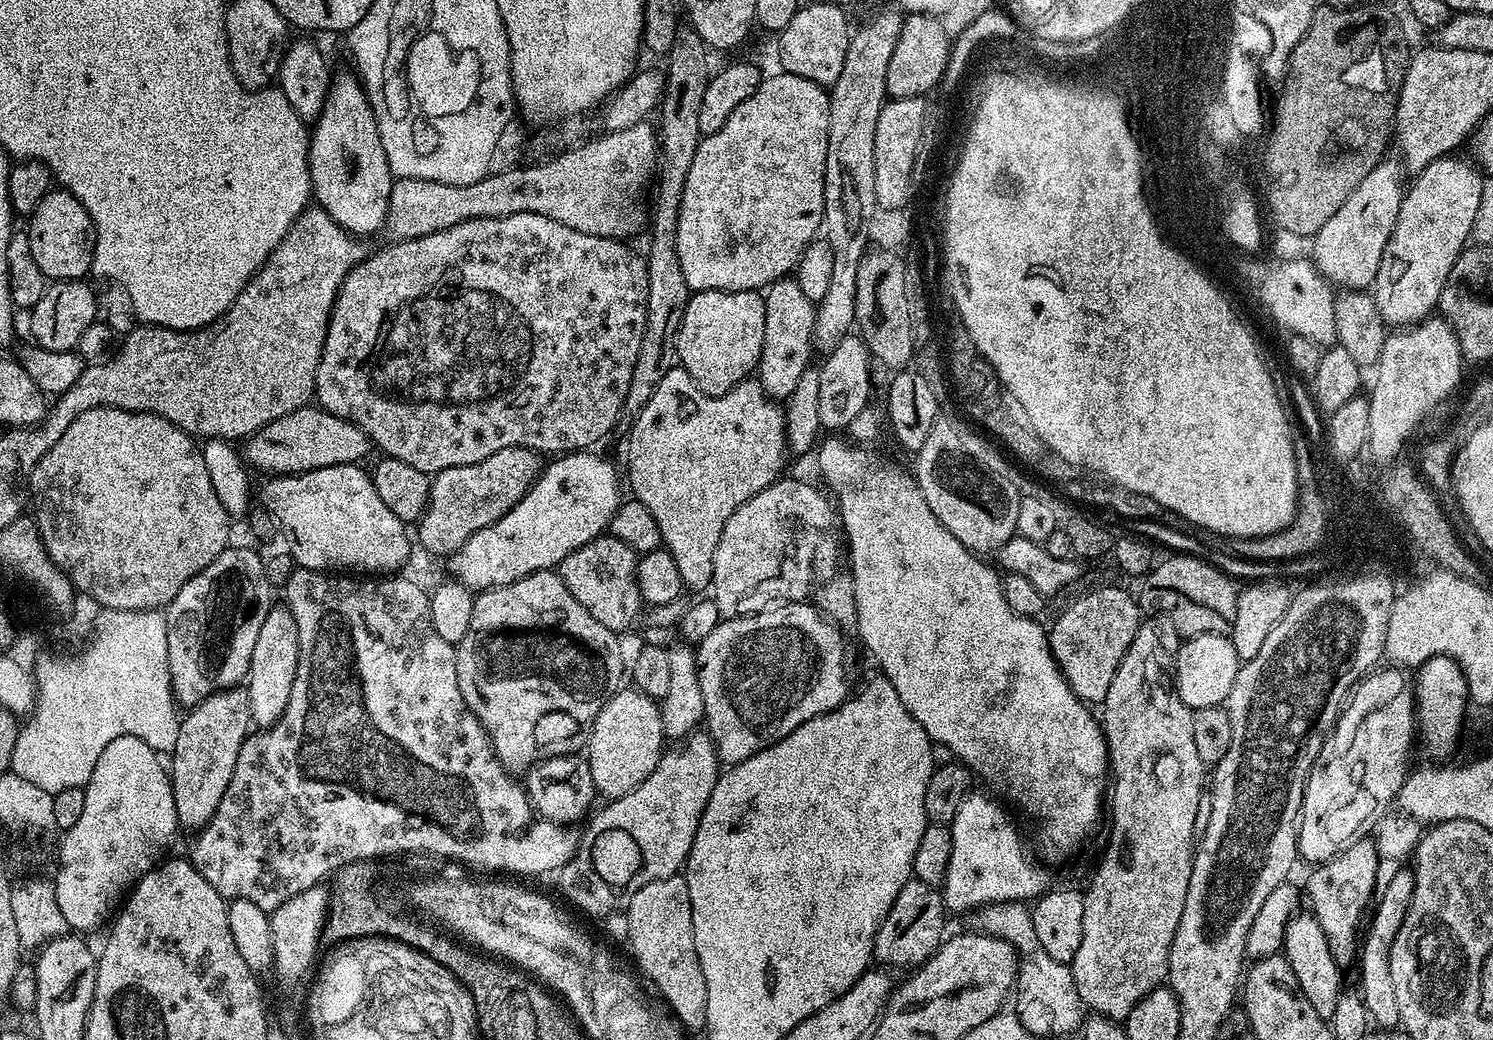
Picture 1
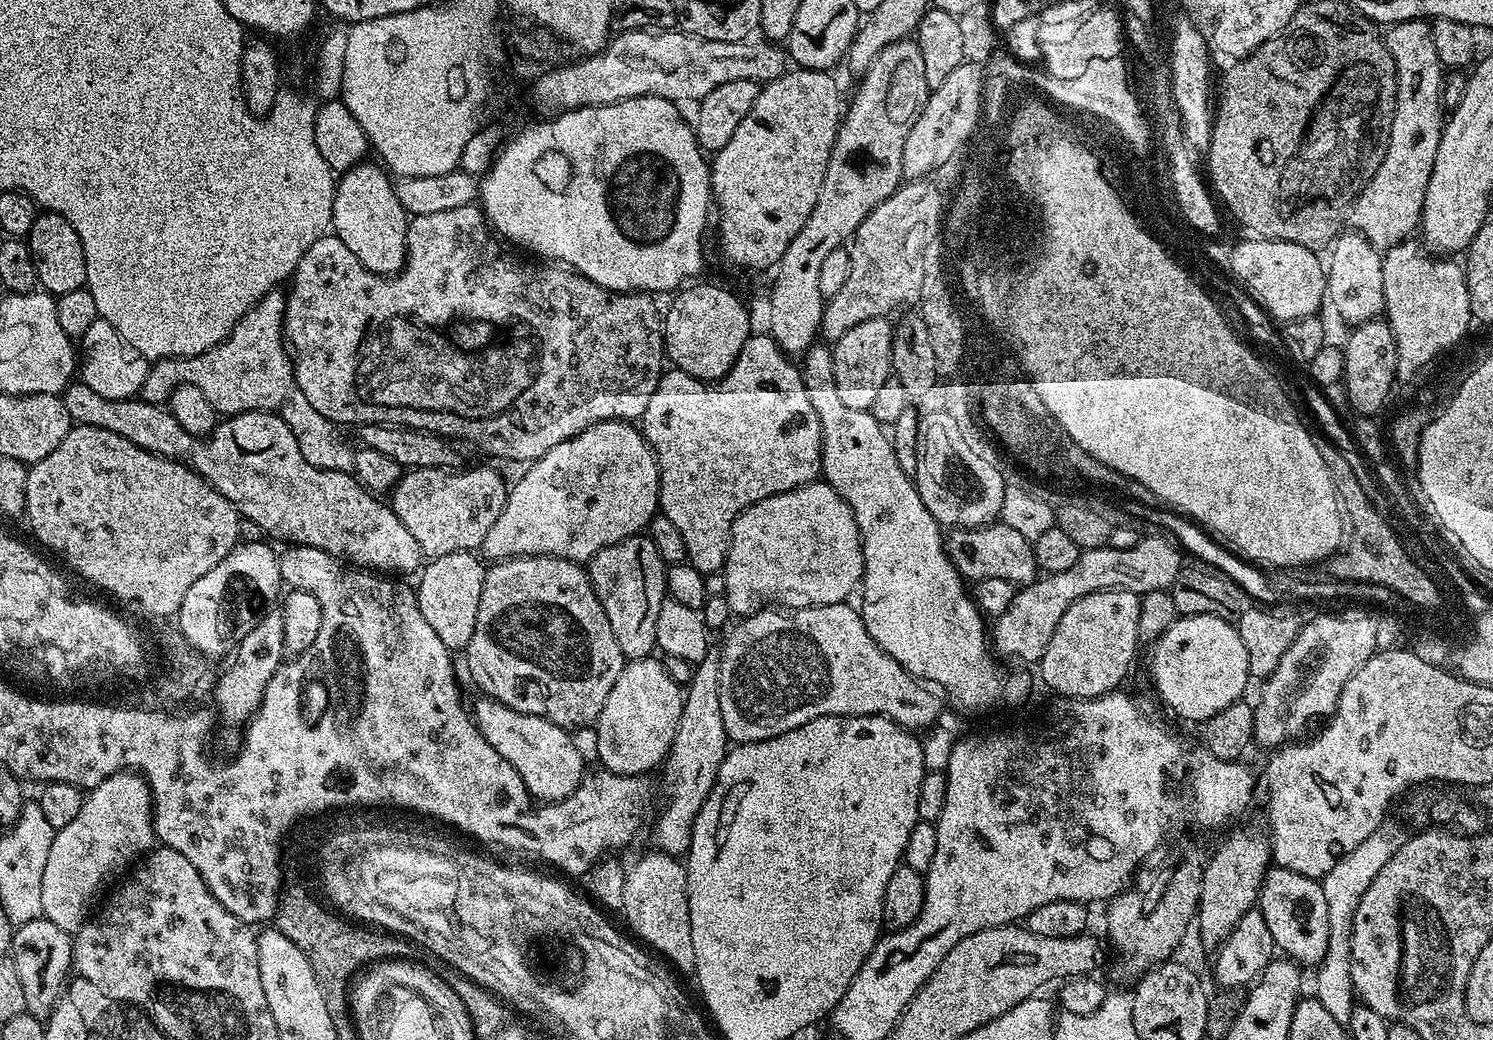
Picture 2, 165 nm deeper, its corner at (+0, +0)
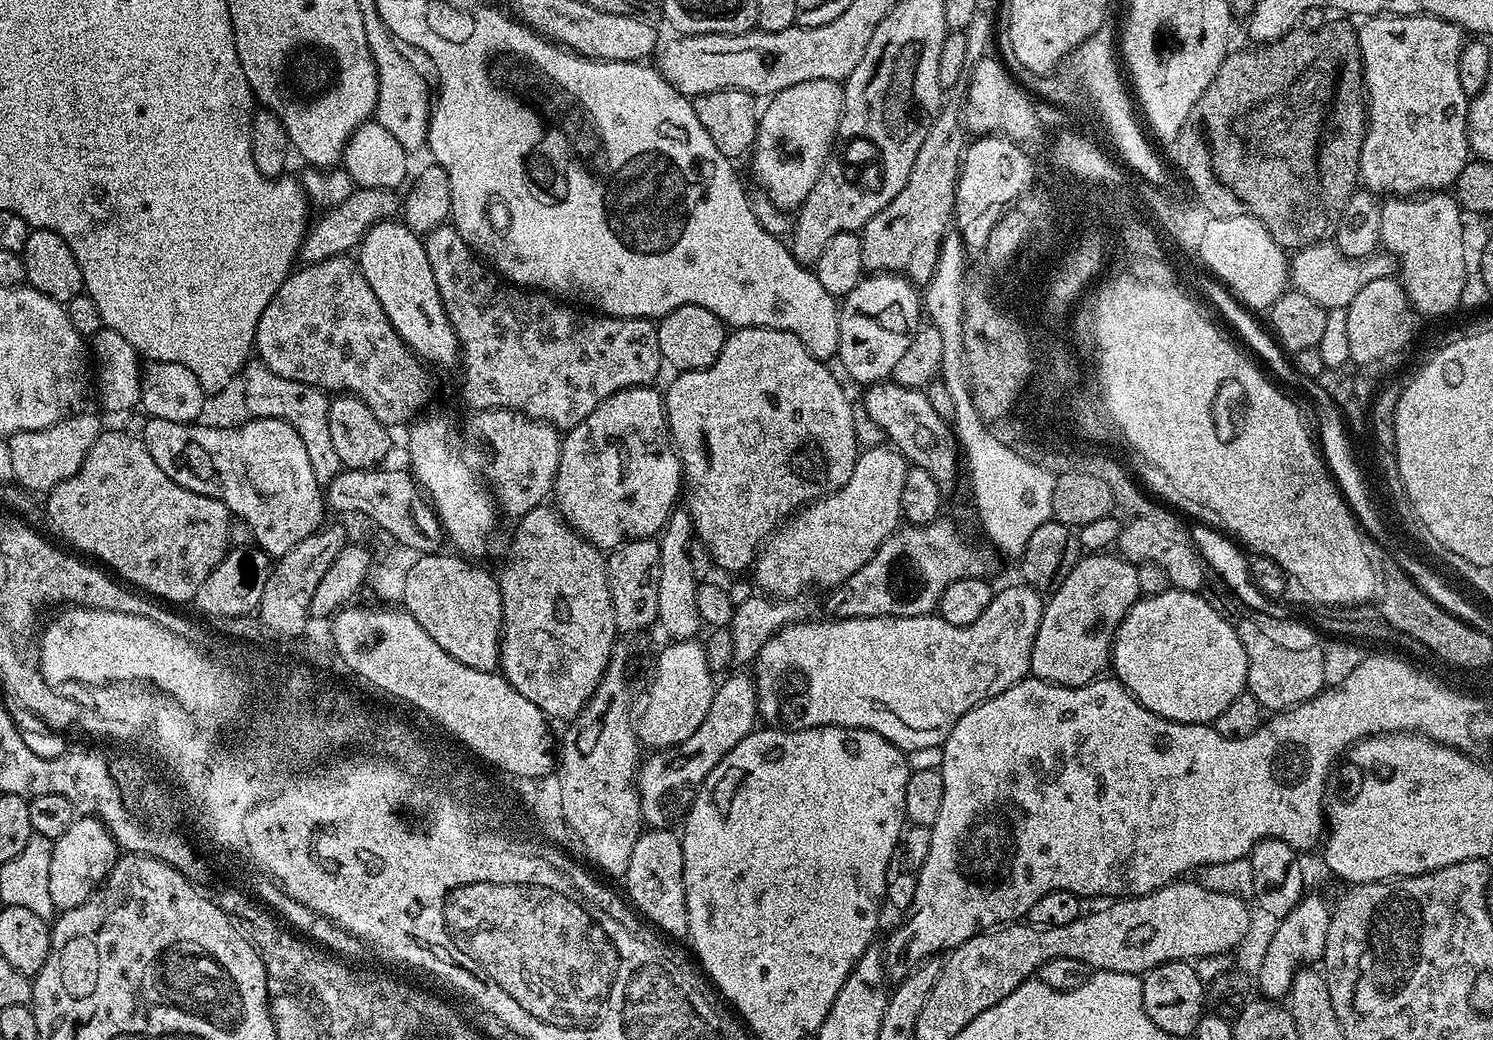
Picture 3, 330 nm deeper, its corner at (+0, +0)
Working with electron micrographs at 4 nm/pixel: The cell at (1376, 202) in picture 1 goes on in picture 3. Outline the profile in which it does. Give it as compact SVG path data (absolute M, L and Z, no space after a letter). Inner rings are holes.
M1381 14L1370 16L1359 25L1358 35L1360 37L1360 61L1364 64L1364 91L1366 93L1366 111L1368 114L1368 126L1364 129L1364 141L1360 151L1360 167L1358 169L1358 180L1367 191L1373 194L1388 192L1393 197L1407 196L1409 198L1427 193L1429 190L1448 190L1453 187L1462 174L1462 170L1468 165L1470 149L1468 147L1468 105L1470 97L1462 90L1459 78L1459 58L1463 53L1466 43L1464 29L1452 24L1449 20L1443 20L1437 16L1393 16Z

